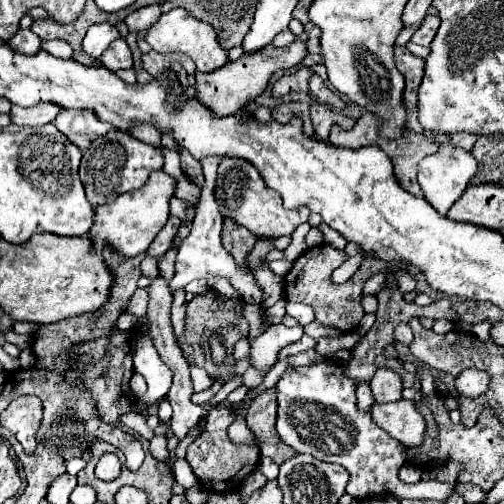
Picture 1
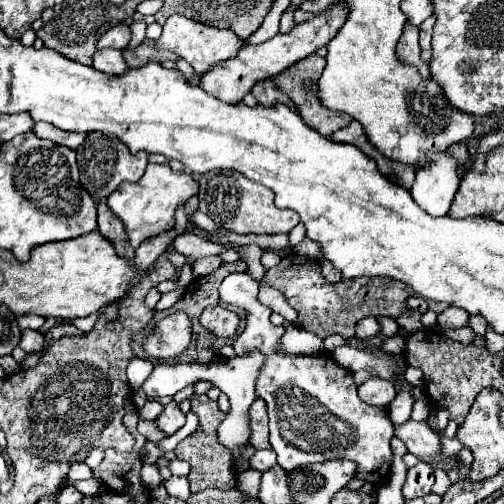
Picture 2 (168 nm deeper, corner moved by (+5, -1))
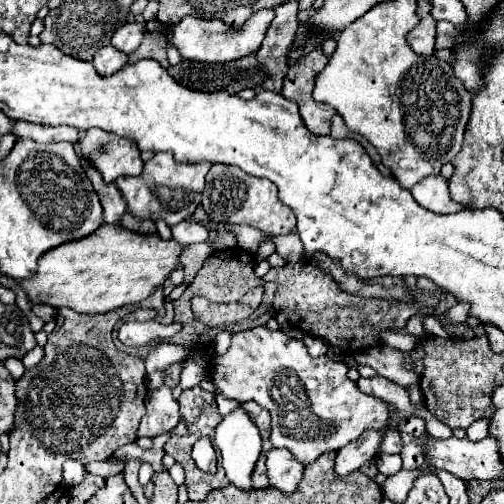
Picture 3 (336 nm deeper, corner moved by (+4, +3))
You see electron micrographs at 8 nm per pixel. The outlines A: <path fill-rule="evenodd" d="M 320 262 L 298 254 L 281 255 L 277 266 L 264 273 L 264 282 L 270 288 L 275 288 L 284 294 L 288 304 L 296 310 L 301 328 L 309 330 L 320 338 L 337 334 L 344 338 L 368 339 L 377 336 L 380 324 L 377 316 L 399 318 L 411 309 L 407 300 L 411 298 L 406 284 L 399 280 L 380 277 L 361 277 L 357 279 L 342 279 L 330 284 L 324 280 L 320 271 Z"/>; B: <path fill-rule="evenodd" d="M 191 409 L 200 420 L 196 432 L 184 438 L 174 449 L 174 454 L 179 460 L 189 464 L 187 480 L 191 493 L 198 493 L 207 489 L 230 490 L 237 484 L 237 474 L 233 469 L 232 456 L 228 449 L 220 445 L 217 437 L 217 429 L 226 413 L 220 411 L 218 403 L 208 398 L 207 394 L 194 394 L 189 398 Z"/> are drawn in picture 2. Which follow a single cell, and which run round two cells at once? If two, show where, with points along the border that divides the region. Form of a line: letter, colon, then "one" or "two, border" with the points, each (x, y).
A: two, border (375, 317), (373, 315), (362, 317), (355, 325), (356, 335)
B: one

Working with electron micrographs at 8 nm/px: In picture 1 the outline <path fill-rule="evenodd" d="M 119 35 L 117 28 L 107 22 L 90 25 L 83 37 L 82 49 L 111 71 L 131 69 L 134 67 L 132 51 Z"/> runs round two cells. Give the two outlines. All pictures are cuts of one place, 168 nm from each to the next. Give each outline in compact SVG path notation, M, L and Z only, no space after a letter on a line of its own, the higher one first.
M107 22L90 25L83 37L82 49L87 55L95 57L99 61L101 54L112 41L119 38L119 35L117 28Z
M119 36L119 38L112 41L109 47L105 49L105 52L101 54L98 63L103 64L104 67L114 72L117 72L119 69L131 69L131 67L134 67L131 52L126 40Z

